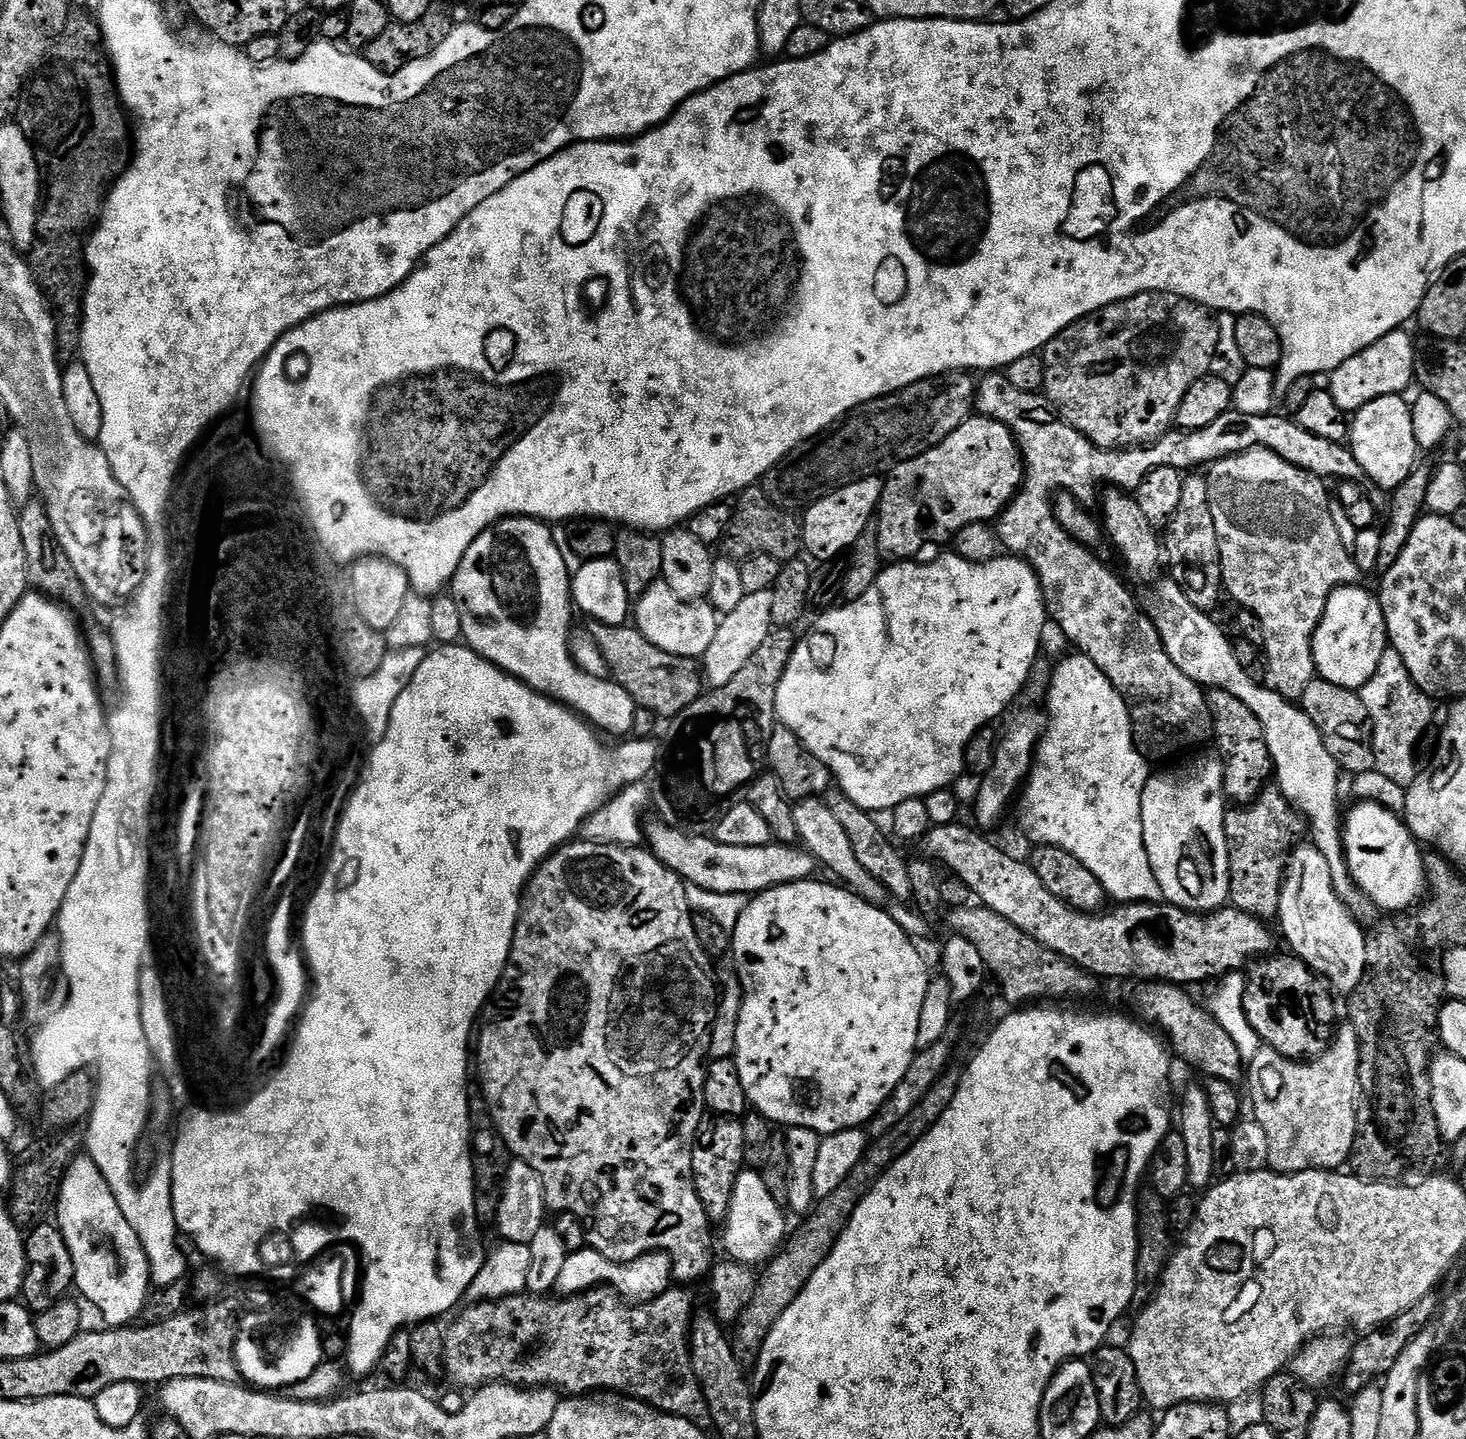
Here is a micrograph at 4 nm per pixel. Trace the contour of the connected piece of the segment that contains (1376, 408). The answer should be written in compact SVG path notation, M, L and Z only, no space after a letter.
M1382 395L1353 415L1349 429L1349 445L1355 460L1362 466L1365 477L1372 480L1386 492L1406 480L1417 467L1416 439L1414 438L1414 418L1409 401L1403 395Z

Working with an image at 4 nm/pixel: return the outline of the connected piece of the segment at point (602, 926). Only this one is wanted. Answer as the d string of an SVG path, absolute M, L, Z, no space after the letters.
M583 838L575 842L569 842L556 849L552 855L547 856L540 867L532 873L528 879L528 885L524 888L524 895L520 898L520 913L516 919L516 929L512 939L512 949L508 955L508 964L504 968L504 973L499 984L496 985L495 993L491 1000L484 1005L482 1013L482 1023L478 1028L478 1040L480 1036L480 1045L475 1045L474 1060L480 1063L480 1084L484 1087L484 1100L488 1103L488 1112L492 1115L491 1127L497 1136L504 1139L504 1145L507 1146L509 1153L515 1159L526 1162L533 1170L540 1175L540 1181L544 1187L544 1202L549 1209L553 1208L553 1213L559 1214L569 1212L576 1215L586 1225L586 1244L587 1247L595 1248L606 1258L614 1262L626 1262L639 1256L644 1256L648 1252L665 1252L672 1260L672 1274L677 1281L680 1280L700 1280L709 1275L714 1267L712 1260L712 1228L713 1225L708 1219L706 1210L698 1198L698 1190L694 1186L692 1177L692 1147L696 1141L696 1132L700 1125L706 1119L706 1109L704 1107L704 1070L706 1067L706 1057L708 1056L708 1035L712 1033L712 1019L716 1016L716 1006L718 1003L718 984L714 979L714 972L708 969L710 957L703 952L699 945L698 937L694 932L694 922L692 921L693 910L688 904L685 881L681 880L680 875L672 872L666 865L659 860L655 854L647 847L624 847L614 843L596 843L592 840Z

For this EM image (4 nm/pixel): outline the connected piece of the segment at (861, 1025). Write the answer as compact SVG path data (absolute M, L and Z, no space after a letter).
M816 879L783 884L753 895L742 918L738 918L738 926L730 934L730 956L746 981L744 1005L738 1018L734 1059L738 1066L738 1078L742 1078L742 1090L746 1090L749 1105L771 1120L773 1125L809 1128L825 1137L833 1136L835 1132L847 1128L867 1125L873 1114L884 1105L886 1098L890 1098L894 1086L902 1082L902 1074L910 1070L912 1057L918 1051L918 1017L922 1014L922 1001L926 998L930 973L924 965L923 954L912 945L913 937L904 931L904 925L899 919L896 921L890 913L883 912L883 907L869 904L867 900L839 883L823 884Z

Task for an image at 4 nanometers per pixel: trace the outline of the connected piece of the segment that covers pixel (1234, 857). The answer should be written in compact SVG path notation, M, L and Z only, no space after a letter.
M1265 790L1250 804L1224 813L1230 858L1230 904L1268 922L1280 911L1280 887L1288 853L1301 839L1306 821L1279 790Z

